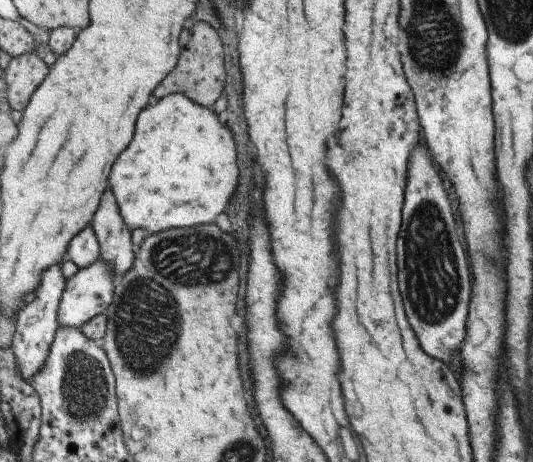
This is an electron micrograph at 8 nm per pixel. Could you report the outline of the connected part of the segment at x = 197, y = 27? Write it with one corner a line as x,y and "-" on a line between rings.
195,22
191,28
183,28
183,32
179,34
179,46
181,46
181,54
179,54
177,66
173,68
173,72
169,72
159,82
159,86
153,90
153,96
159,100
165,94
181,92
189,100
193,100
201,106
211,106
221,96
221,88
223,88
223,80
225,80
223,48
217,38
217,32
205,22

